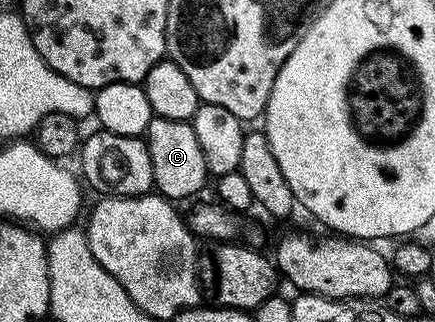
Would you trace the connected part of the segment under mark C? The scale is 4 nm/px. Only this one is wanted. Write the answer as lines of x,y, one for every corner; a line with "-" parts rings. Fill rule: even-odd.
153,117
144,135
148,156
152,156
153,189
163,198
179,200
198,194
206,186
206,178
211,177
210,165
196,140
196,132
190,122

